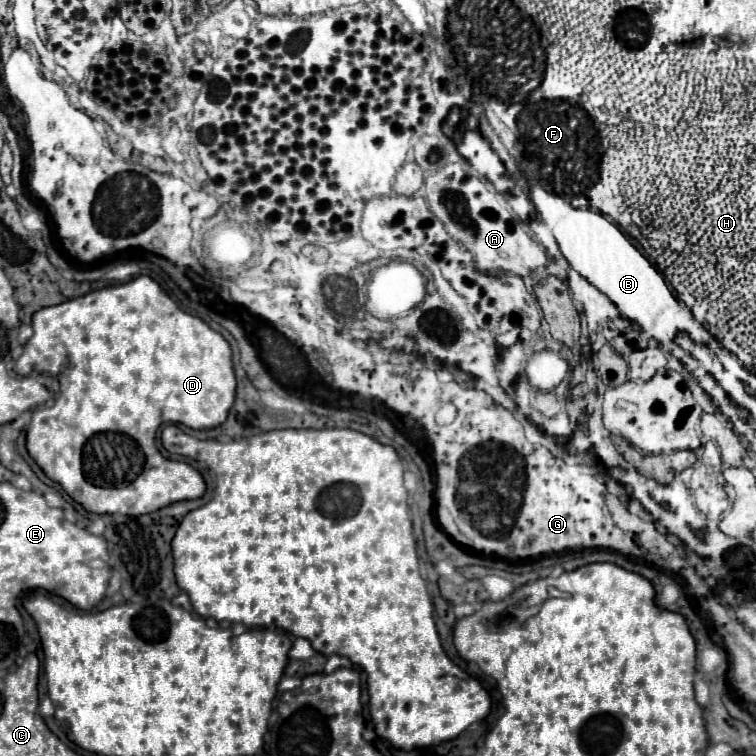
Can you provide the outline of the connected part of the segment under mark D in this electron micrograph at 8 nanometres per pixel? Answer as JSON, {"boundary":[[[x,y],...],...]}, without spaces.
{"boundary":[[[147,275],[133,277],[127,283],[113,285],[113,287],[103,287],[99,291],[91,291],[83,297],[53,305],[53,307],[43,307],[33,315],[33,337],[23,345],[21,357],[15,361],[15,373],[27,373],[27,371],[39,371],[39,349],[63,349],[63,369],[59,373],[59,383],[61,383],[61,397],[55,399],[55,405],[45,407],[45,409],[35,409],[33,419],[27,429],[27,451],[33,457],[33,461],[43,469],[43,473],[59,483],[67,495],[77,501],[85,511],[89,513],[119,513],[119,515],[143,515],[143,513],[153,513],[161,507],[167,507],[177,501],[185,499],[197,499],[205,493],[205,481],[197,469],[191,465],[171,460],[163,457],[159,449],[155,447],[155,433],[161,423],[181,423],[193,430],[213,429],[221,425],[227,419],[227,411],[233,405],[235,399],[235,373],[233,373],[233,363],[231,363],[231,347],[223,339],[221,333],[213,331],[205,321],[199,317],[193,317],[185,311],[181,311],[175,301],[159,287],[157,281],[153,281]]]}

